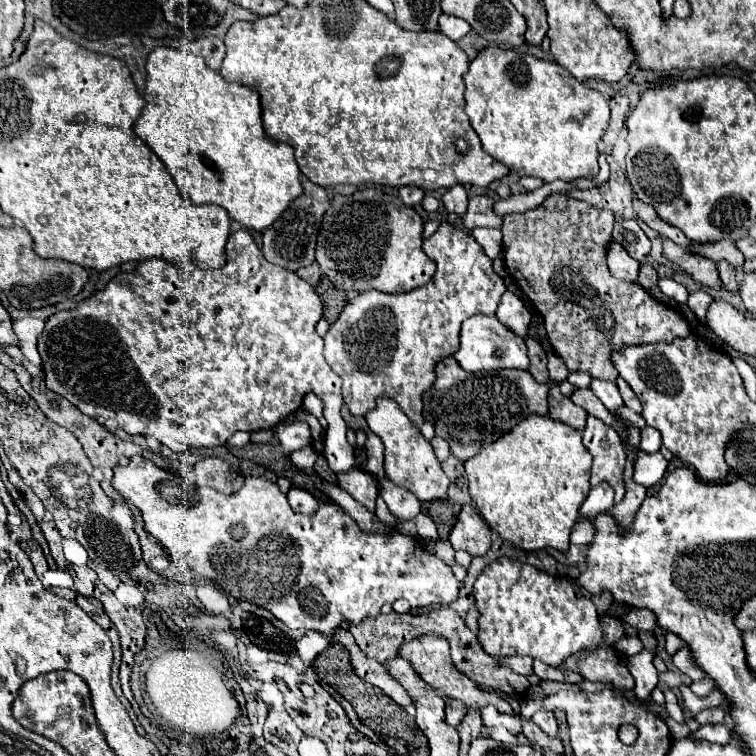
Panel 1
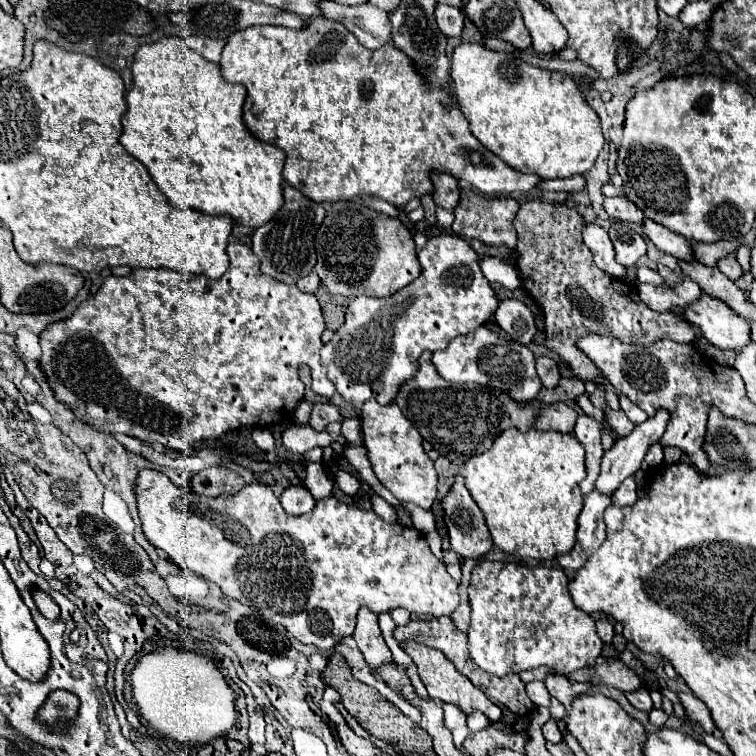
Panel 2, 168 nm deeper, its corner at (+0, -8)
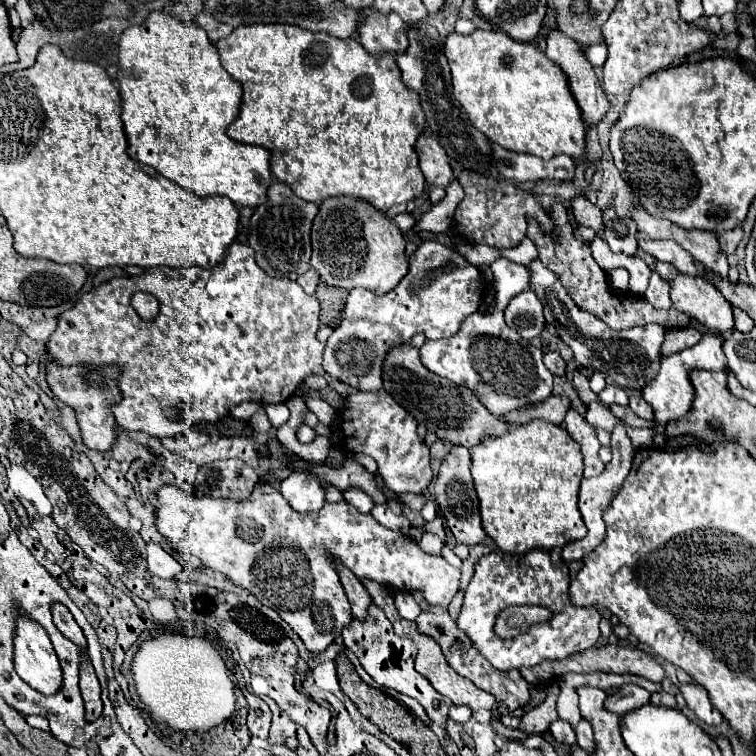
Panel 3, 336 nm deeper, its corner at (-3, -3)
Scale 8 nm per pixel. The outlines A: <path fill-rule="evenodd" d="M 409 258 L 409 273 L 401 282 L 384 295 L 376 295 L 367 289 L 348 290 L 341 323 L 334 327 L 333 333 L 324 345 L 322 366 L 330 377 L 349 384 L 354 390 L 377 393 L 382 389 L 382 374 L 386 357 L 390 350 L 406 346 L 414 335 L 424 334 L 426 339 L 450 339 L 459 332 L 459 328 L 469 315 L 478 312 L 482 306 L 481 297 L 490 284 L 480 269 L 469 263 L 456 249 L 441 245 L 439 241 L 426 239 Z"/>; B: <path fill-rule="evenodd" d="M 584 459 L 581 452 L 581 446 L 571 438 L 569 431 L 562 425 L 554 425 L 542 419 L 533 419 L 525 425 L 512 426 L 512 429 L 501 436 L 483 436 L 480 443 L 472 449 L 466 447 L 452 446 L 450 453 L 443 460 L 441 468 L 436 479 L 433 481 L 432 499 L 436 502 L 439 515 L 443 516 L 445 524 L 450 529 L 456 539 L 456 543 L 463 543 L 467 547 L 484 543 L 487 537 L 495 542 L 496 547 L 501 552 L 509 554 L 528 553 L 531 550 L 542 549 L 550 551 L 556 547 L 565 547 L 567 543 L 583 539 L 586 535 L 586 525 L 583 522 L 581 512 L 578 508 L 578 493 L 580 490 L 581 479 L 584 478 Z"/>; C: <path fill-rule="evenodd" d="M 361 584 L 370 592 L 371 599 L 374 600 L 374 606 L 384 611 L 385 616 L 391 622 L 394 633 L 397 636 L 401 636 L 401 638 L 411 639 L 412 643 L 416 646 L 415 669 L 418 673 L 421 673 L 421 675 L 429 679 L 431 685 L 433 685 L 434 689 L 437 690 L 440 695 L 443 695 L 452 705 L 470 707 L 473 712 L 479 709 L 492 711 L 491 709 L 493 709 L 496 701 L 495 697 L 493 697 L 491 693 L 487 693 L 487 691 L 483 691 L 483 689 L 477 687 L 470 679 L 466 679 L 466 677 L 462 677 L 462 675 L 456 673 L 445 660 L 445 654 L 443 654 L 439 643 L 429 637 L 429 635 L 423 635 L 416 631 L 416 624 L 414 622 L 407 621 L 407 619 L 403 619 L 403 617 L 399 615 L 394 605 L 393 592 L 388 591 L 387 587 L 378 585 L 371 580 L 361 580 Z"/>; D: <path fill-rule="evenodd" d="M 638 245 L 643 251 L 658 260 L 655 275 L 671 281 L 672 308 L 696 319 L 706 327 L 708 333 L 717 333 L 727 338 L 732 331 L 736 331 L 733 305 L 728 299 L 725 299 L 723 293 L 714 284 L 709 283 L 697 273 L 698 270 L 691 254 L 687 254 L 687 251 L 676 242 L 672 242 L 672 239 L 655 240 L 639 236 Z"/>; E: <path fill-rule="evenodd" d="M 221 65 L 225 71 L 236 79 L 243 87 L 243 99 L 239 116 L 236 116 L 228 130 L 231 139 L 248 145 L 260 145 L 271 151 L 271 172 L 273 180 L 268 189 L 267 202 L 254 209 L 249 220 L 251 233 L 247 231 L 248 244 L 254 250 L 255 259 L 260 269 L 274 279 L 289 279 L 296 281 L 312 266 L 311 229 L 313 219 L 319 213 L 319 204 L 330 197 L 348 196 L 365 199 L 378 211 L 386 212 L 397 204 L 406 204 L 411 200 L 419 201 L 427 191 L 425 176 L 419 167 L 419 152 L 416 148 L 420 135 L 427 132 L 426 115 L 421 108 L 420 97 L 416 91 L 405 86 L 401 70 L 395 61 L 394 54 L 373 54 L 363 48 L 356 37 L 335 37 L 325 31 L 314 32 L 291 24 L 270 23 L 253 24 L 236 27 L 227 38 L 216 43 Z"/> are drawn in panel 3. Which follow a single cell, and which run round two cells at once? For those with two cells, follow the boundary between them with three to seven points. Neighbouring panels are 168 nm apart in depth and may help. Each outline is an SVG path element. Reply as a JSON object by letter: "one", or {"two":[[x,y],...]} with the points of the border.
{"A":"one","B":{"two":[[470,450],[471,465],[469,470],[478,499],[482,528],[488,536]]},"C":"one","D":{"two":[[658,261],[668,262],[679,273],[691,276],[699,275]]},"E":{"two":[[273,179],[275,178],[285,183],[304,200],[318,204]]}}

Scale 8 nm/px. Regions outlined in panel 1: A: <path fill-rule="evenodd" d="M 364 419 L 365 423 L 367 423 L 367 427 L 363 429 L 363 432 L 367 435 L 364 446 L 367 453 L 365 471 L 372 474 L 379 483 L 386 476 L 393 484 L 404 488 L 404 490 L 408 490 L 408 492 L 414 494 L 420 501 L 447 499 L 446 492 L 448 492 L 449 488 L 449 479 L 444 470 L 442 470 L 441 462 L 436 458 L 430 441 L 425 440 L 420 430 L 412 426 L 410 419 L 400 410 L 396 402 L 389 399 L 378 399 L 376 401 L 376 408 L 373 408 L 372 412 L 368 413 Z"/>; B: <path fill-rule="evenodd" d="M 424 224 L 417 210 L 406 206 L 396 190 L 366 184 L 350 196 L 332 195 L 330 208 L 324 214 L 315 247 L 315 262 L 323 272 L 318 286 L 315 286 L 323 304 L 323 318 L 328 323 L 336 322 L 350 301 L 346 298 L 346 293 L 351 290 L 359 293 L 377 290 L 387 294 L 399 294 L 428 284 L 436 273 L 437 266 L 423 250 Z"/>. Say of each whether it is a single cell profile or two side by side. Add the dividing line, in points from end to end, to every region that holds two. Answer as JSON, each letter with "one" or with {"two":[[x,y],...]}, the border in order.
{"A":{"two":[[367,427],[380,438],[384,447],[383,468],[386,475]]},"B":{"two":[[323,275],[334,285],[345,293]]}}

